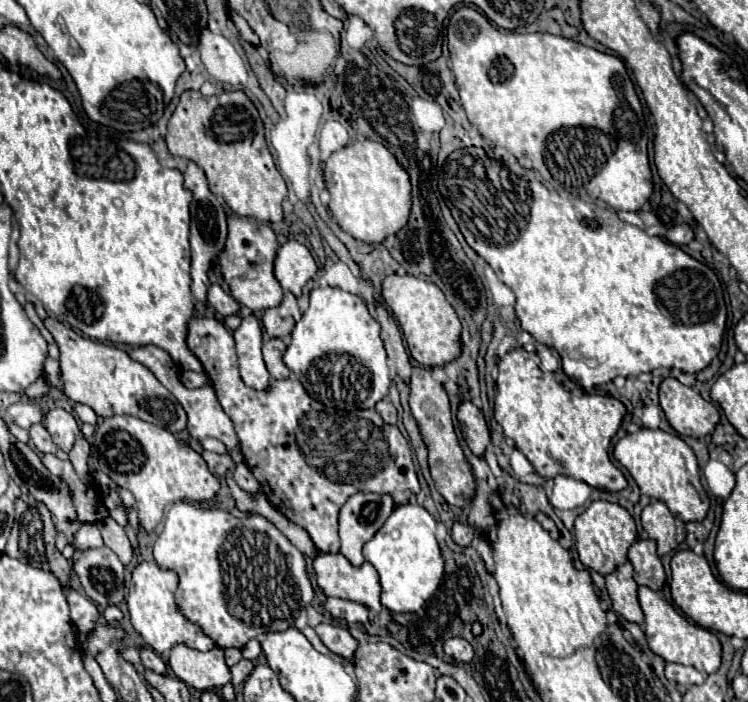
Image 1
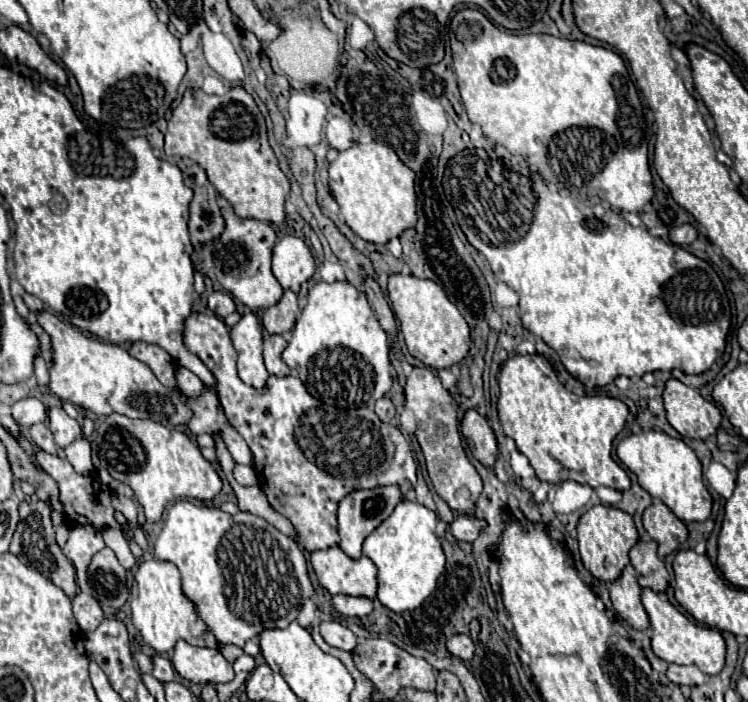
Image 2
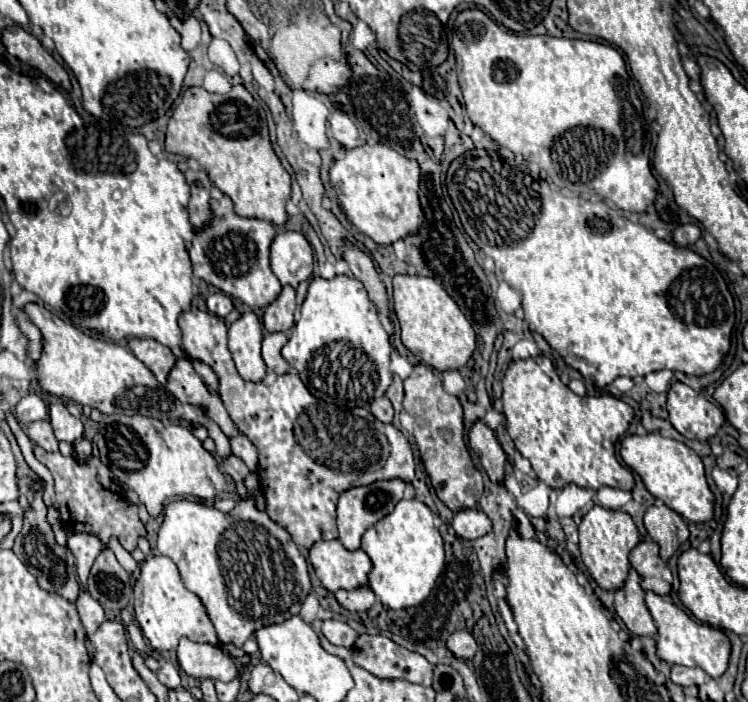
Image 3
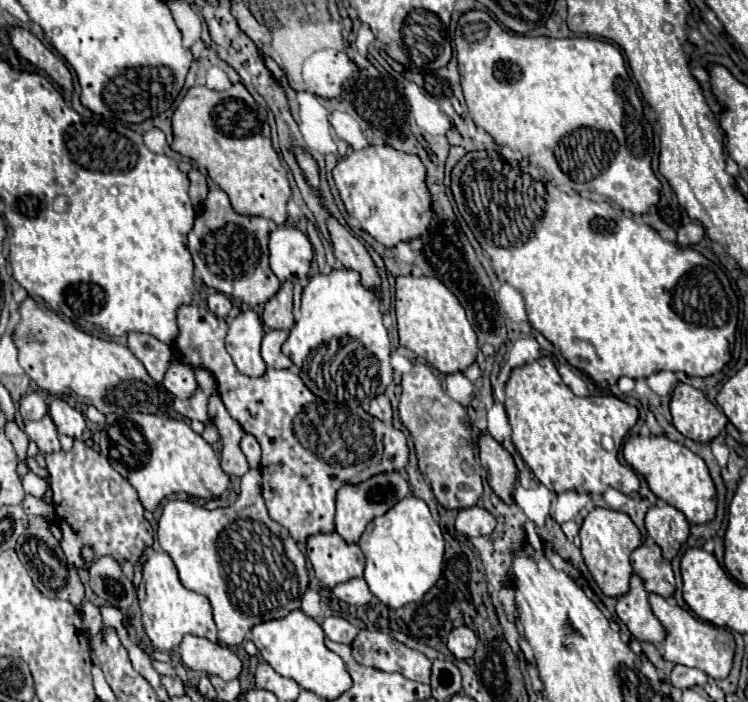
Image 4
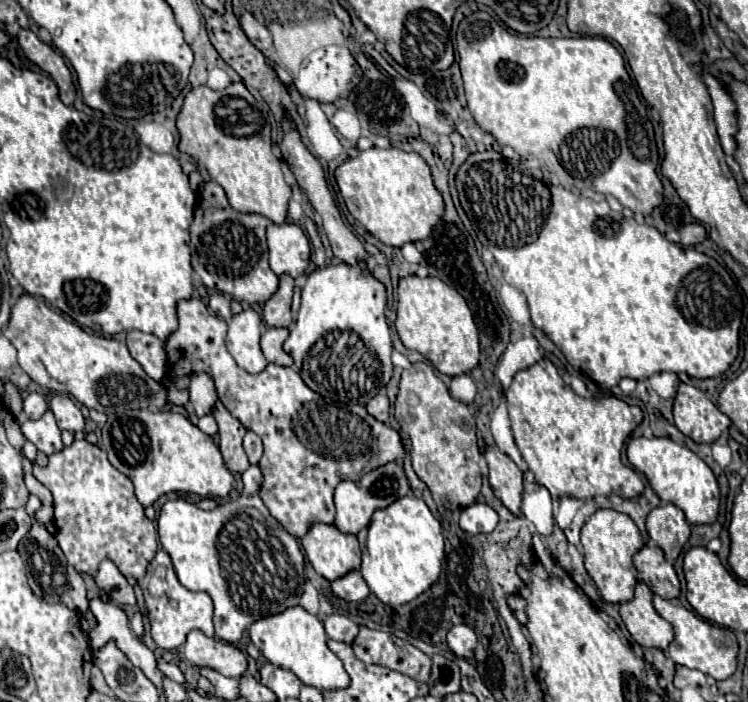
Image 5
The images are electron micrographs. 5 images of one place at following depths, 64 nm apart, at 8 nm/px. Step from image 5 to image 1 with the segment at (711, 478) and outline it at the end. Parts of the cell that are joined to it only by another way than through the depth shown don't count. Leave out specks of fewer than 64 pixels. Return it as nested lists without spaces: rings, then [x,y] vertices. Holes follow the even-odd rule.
[[[640,428],[638,432],[620,438],[620,442],[614,446],[614,456],[632,474],[642,494],[662,500],[676,518],[684,522],[706,518],[710,498],[700,482],[700,468],[696,456],[692,448],[684,444],[684,440],[664,430]]]

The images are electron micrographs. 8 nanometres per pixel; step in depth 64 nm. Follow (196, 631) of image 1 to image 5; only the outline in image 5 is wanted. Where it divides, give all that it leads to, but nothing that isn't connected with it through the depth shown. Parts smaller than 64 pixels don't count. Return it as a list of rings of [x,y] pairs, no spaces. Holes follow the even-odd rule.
[[[158,550],[154,560],[148,566],[146,578],[142,580],[142,590],[144,590],[144,600],[148,606],[148,618],[150,618],[150,634],[156,640],[156,644],[164,650],[178,650],[190,630],[202,630],[206,636],[214,636],[214,626],[212,626],[212,598],[206,592],[192,592],[184,588],[176,572],[172,568],[170,556],[164,550]]]

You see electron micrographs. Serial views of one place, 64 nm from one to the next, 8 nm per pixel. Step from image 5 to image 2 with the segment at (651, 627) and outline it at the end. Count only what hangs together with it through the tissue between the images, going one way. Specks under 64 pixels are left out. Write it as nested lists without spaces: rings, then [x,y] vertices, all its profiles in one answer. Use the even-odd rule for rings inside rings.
[[[628,564],[622,572],[622,576],[612,582],[610,588],[610,598],[614,604],[614,610],[618,612],[618,616],[622,620],[626,620],[634,630],[648,630],[650,628],[650,620],[648,614],[642,606],[642,588],[636,580],[636,572],[634,568]]]

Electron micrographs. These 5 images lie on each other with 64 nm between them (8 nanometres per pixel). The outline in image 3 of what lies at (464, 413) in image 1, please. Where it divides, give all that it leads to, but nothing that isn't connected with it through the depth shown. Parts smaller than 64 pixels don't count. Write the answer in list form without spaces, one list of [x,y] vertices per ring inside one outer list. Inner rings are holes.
[[[476,422],[476,426],[470,430],[470,446],[480,456],[480,462],[484,466],[488,478],[496,484],[502,484],[504,476],[506,476],[508,456],[502,450],[500,442],[496,440],[494,432],[486,424]]]

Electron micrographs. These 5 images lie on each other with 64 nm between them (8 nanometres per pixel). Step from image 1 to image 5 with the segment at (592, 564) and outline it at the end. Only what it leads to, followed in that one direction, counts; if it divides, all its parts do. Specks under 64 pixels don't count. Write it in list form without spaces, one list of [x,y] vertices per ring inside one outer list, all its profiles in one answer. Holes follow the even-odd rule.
[[[596,510],[582,528],[582,546],[586,572],[594,580],[600,596],[608,604],[624,604],[634,600],[638,584],[638,572],[632,564],[632,556],[644,546],[642,534],[628,514],[616,510]]]

